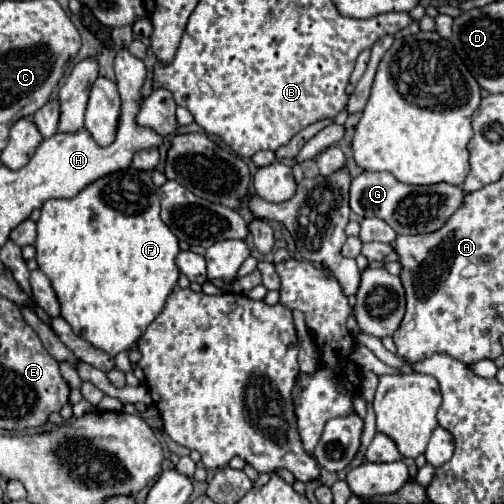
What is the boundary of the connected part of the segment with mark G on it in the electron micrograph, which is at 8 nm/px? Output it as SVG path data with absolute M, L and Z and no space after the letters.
M362 172L350 184L350 210L360 218L382 218L396 234L428 234L442 228L460 204L466 192L454 184L408 186L390 172Z

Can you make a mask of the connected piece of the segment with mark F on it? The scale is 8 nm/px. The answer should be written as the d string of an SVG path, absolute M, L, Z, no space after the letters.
M130 166L98 178L70 200L48 200L36 224L36 262L52 282L60 302L60 316L80 338L110 356L130 350L146 332L148 324L162 312L180 276L174 262L180 252L178 238L160 220L160 200L150 172Z

